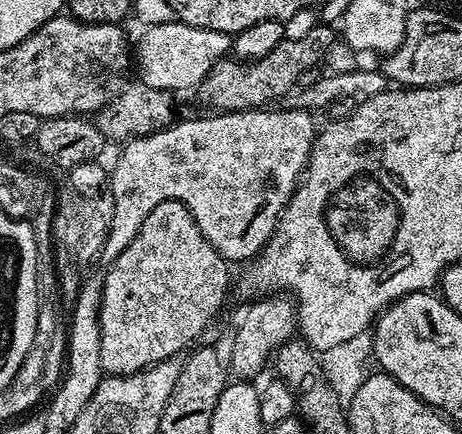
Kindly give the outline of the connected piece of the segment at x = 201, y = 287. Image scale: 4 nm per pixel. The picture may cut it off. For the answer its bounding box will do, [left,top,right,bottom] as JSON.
[98,200,230,376]

